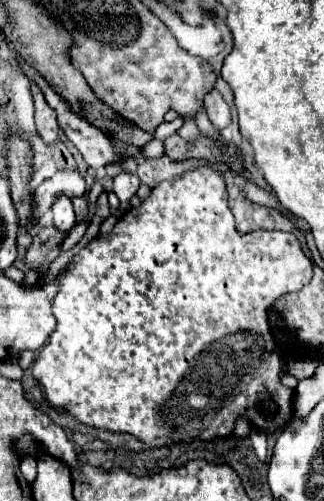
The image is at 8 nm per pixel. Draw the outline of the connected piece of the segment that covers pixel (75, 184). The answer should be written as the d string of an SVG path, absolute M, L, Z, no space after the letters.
M58 171L46 179L34 193L34 217L44 215L58 197L82 197L86 193L84 177L78 171Z

